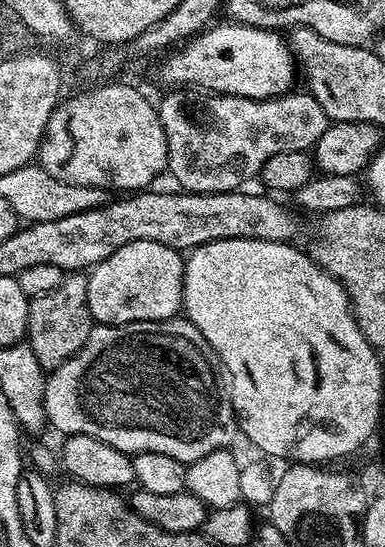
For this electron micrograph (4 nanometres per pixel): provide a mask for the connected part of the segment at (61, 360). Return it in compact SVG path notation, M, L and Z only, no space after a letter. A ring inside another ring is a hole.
M84 272L65 273L64 279L57 286L47 290L45 294L35 295L28 304L28 333L26 341L34 356L38 356L38 364L42 364L45 372L51 372L66 364L86 344L94 323L88 307L88 274Z

